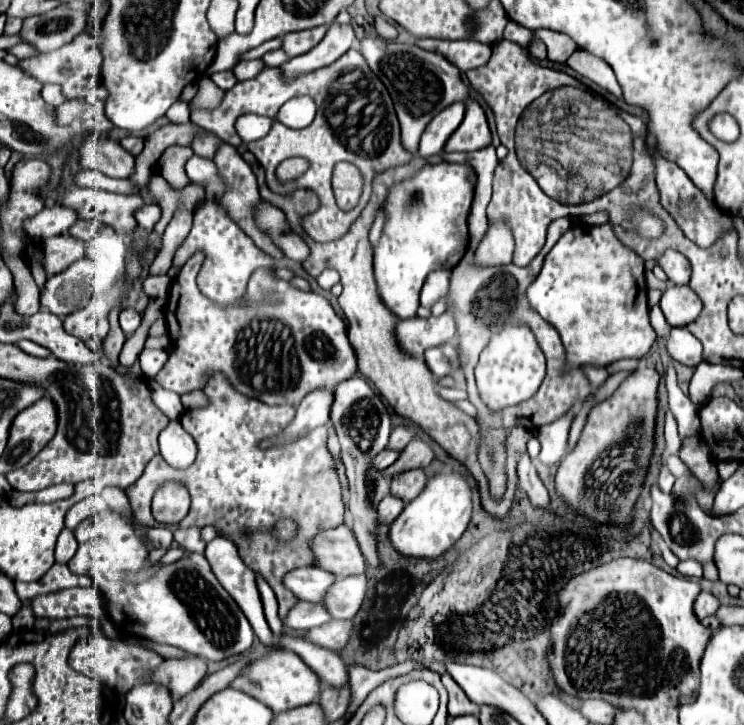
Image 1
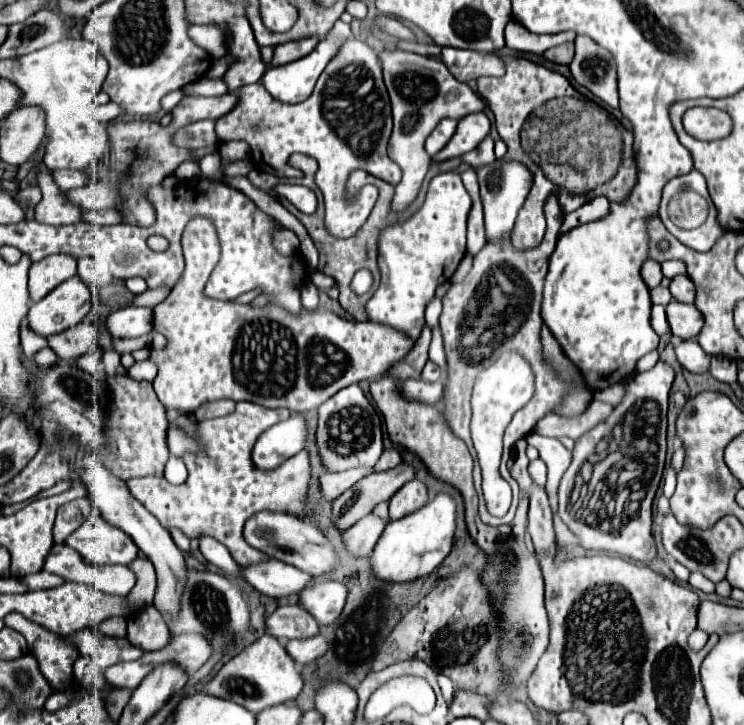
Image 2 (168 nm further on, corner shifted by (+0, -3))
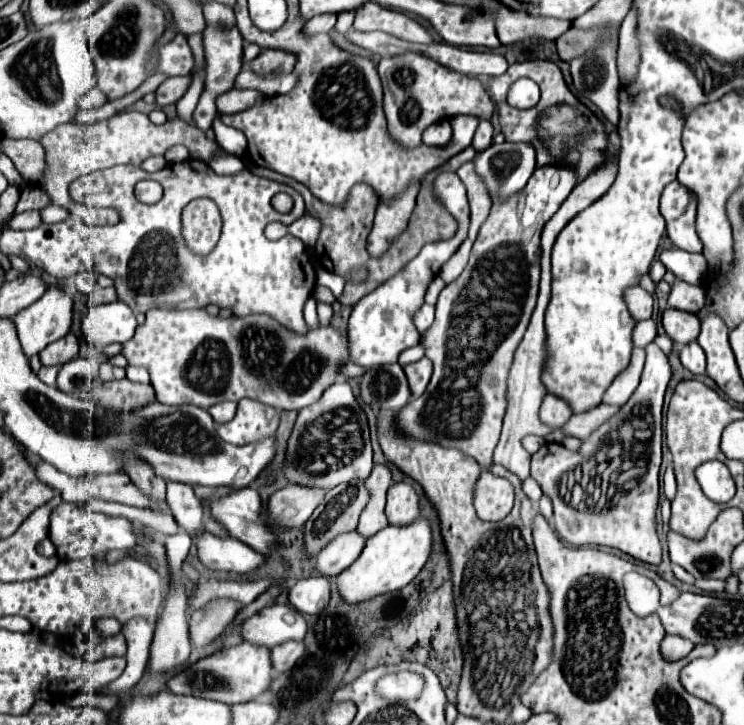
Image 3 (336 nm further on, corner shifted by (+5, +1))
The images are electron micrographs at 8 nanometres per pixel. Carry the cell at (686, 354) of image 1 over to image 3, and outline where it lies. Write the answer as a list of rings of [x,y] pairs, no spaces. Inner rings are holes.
[[[695,341],[683,345],[681,351],[679,351],[679,357],[681,357],[683,367],[689,369],[693,375],[703,375],[705,373],[705,353]]]

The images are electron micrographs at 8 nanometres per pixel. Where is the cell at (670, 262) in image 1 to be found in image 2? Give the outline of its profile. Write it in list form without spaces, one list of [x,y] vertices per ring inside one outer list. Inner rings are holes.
[[[678,275],[678,277],[672,279],[672,283],[670,283],[670,293],[672,293],[672,297],[674,297],[676,301],[680,301],[680,303],[694,303],[694,299],[696,299],[694,283],[692,283],[692,279],[688,279],[688,277],[684,277],[684,275]]]

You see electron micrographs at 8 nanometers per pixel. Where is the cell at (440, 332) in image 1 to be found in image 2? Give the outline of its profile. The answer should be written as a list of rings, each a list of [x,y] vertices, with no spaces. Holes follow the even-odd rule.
[[[208,217],[190,219],[182,235],[182,249],[186,259],[184,277],[176,283],[170,295],[154,307],[154,329],[166,337],[166,347],[150,351],[150,359],[158,367],[154,391],[162,405],[168,409],[194,413],[204,403],[232,399],[252,401],[262,407],[288,407],[290,411],[306,413],[310,409],[318,409],[324,401],[352,383],[386,375],[388,369],[414,347],[414,341],[392,327],[370,321],[348,321],[326,309],[318,309],[314,313],[302,311],[300,315],[292,315],[286,309],[274,305],[250,307],[234,305],[230,301],[206,299],[202,295],[204,279],[210,277],[220,259],[220,241],[216,235],[216,227],[212,227],[212,221]]]

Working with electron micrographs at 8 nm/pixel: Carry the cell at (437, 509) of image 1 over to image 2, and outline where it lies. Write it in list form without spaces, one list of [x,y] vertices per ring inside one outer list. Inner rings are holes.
[[[440,493],[420,511],[406,515],[404,519],[390,521],[370,555],[372,577],[388,583],[408,583],[418,577],[430,575],[450,553],[456,529],[456,503],[450,495]]]

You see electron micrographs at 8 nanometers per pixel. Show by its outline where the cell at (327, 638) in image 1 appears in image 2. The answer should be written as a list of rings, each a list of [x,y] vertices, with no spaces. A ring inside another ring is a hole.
[[[316,635],[310,639],[292,639],[286,643],[286,651],[298,667],[304,667],[312,663],[314,659],[322,657],[326,649],[328,649],[328,643],[322,635]]]

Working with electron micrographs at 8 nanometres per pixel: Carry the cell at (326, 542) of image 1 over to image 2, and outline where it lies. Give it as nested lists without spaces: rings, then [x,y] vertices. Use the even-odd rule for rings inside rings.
[[[258,511],[244,525],[244,539],[248,545],[262,551],[266,557],[290,563],[296,569],[306,571],[312,577],[318,577],[318,575],[332,571],[338,563],[338,557],[336,557],[332,545],[328,543],[328,539],[322,535],[322,531],[316,525],[306,523],[306,521],[302,521],[294,515],[288,515],[288,513]]]

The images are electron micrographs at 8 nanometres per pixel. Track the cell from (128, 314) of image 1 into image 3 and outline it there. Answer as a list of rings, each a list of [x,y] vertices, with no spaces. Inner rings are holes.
[[[123,301],[95,305],[83,317],[83,335],[97,351],[111,343],[125,343],[137,329],[137,317]]]

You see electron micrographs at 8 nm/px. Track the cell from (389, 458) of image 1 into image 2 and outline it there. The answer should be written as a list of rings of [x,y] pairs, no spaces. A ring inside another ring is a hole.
[[[350,469],[344,473],[324,473],[318,479],[320,501],[324,501],[324,503],[334,501],[338,495],[342,495],[348,487],[352,487],[358,479],[366,477],[370,471],[374,471],[374,469]]]

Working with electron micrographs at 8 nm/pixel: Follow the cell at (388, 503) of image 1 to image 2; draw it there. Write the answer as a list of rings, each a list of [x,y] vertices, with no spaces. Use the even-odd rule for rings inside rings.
[[[368,515],[362,521],[358,521],[354,527],[342,533],[342,543],[352,557],[360,557],[360,559],[368,557],[374,551],[374,545],[378,543],[384,527],[386,527],[386,521],[374,515]]]

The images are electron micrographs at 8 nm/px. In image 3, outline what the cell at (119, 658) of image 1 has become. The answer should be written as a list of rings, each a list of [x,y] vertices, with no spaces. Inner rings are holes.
[[[119,633],[119,635],[113,635],[113,637],[99,641],[93,651],[85,653],[85,659],[87,661],[99,661],[99,659],[105,659],[105,657],[125,655],[125,651],[127,651],[127,643],[125,643],[125,637]]]

